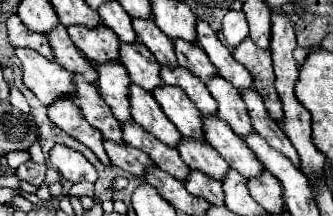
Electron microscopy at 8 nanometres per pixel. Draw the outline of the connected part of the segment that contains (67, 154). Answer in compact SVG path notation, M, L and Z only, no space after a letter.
M54 145L50 151L50 161L60 171L60 175L70 183L80 183L80 181L94 183L98 177L94 165L82 153L70 147Z

